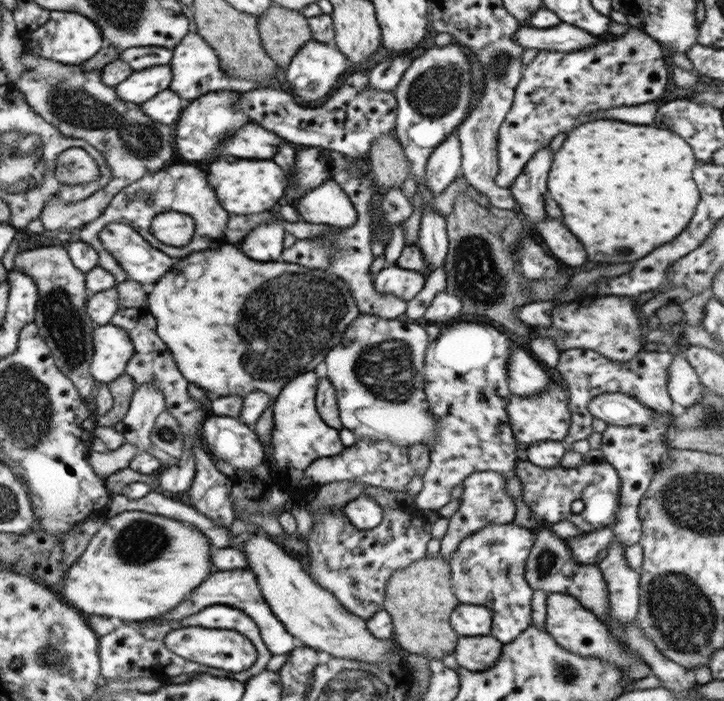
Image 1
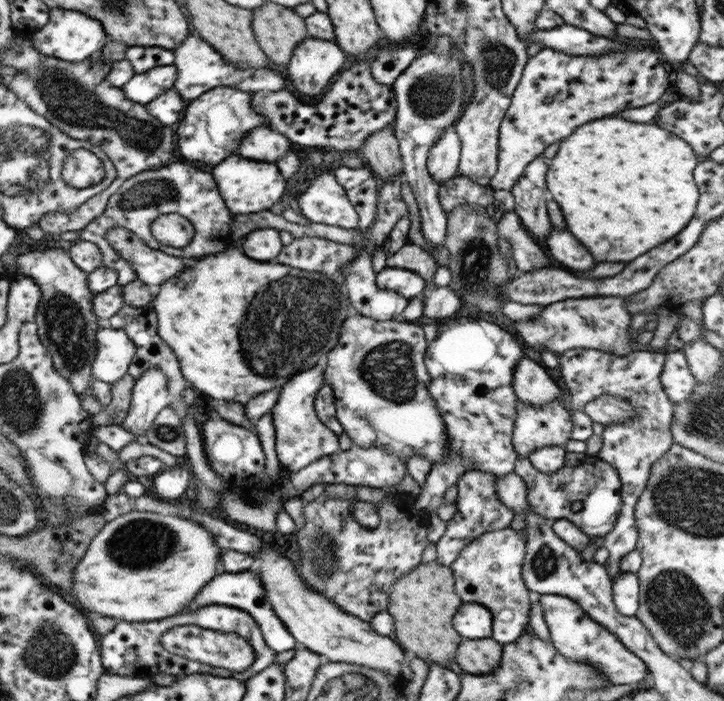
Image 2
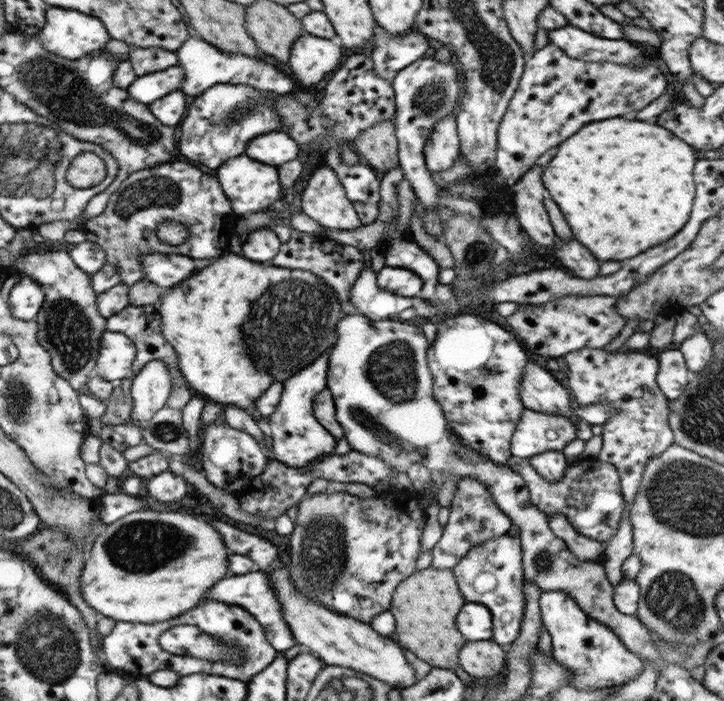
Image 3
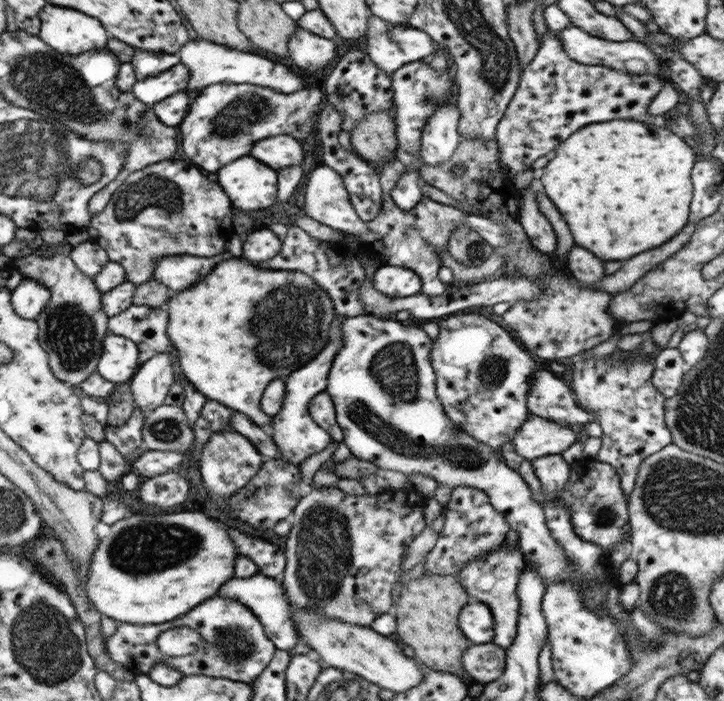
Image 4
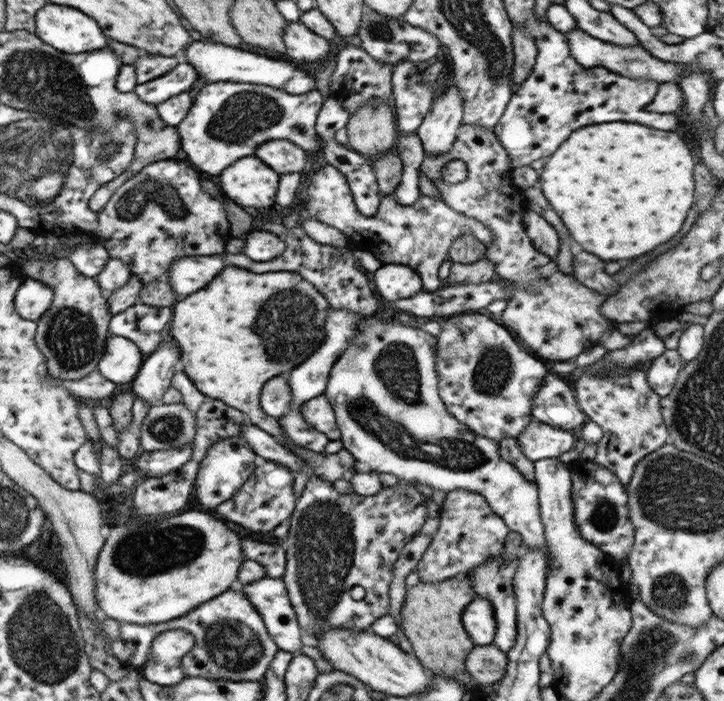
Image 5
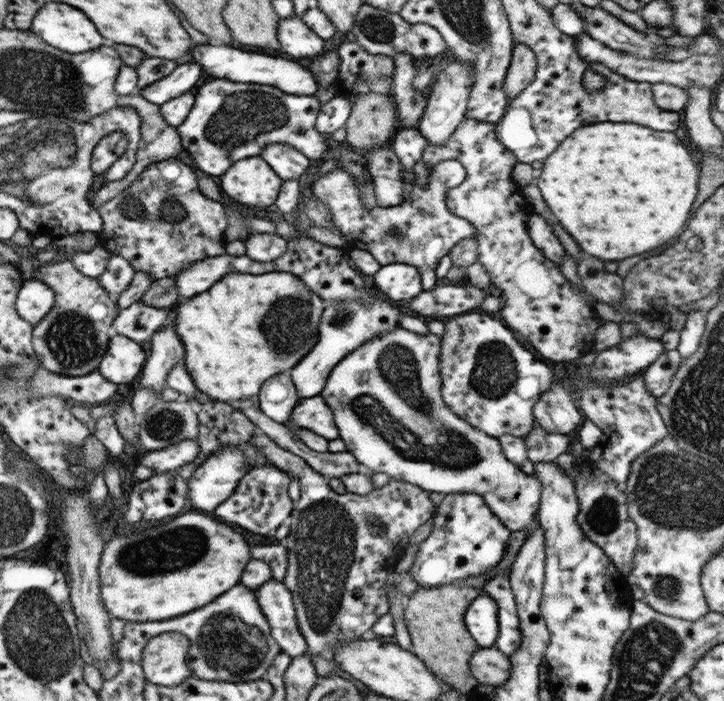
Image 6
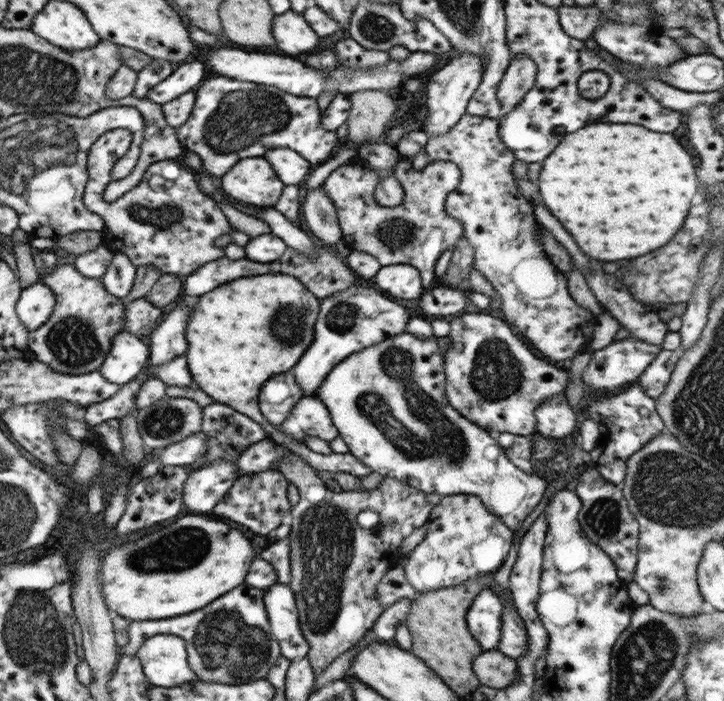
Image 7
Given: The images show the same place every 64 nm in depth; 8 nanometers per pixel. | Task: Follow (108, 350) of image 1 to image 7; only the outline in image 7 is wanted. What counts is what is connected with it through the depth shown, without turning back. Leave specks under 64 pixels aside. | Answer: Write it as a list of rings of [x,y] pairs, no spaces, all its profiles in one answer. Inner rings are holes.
[[[121,332],[111,340],[111,350],[97,370],[109,384],[123,386],[145,372],[149,364],[149,346],[133,334]]]

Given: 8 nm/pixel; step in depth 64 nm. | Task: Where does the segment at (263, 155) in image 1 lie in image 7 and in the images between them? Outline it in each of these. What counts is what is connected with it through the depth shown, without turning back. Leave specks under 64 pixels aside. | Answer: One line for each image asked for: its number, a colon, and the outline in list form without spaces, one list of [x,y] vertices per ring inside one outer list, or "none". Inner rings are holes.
2: [[[259,126],[251,130],[243,140],[239,140],[239,150],[235,154],[247,160],[275,164],[289,152],[291,152],[291,142],[283,134],[267,126]]]
3: [[[281,130],[279,132],[267,132],[267,134],[253,138],[247,144],[243,156],[249,156],[257,162],[263,162],[263,164],[277,168],[277,166],[297,158],[297,142]]]
4: [[[281,134],[281,136],[269,136],[255,142],[249,156],[267,164],[273,170],[281,170],[287,166],[301,164],[303,150],[295,138],[291,138],[289,134]]]
5: [[[267,140],[261,144],[255,154],[259,160],[263,160],[269,168],[273,168],[279,176],[301,172],[305,164],[305,150],[295,146],[289,140]]]
6: [[[281,142],[265,146],[259,158],[263,158],[281,180],[299,180],[299,176],[305,172],[309,164],[309,158],[305,158],[299,150]]]
7: [[[273,148],[273,150],[267,150],[265,156],[267,162],[273,166],[277,178],[285,184],[285,186],[293,186],[293,184],[301,184],[303,176],[307,172],[311,172],[311,164],[301,158],[295,150],[289,150],[289,148]]]

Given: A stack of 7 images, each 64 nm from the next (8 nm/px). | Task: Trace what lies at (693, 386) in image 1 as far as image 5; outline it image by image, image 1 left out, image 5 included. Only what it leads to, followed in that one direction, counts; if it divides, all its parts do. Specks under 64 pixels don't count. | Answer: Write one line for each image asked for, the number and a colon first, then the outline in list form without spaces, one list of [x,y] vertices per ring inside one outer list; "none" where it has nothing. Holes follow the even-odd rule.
2: [[[669,350],[665,352],[663,370],[659,376],[659,384],[667,396],[669,402],[679,404],[691,396],[691,390],[695,388],[695,378],[689,372],[687,358],[681,350]]]
3: [[[665,350],[657,356],[659,360],[659,368],[657,368],[657,388],[659,392],[669,400],[677,400],[683,392],[683,388],[687,388],[687,380],[689,380],[689,370],[685,364],[685,358],[679,350]]]
4: [[[661,348],[661,352],[653,358],[653,374],[651,386],[663,396],[675,396],[677,388],[681,388],[681,378],[687,370],[687,364],[677,348]]]
5: [[[665,350],[661,356],[657,356],[651,366],[647,368],[647,386],[659,396],[665,398],[677,380],[679,370],[683,368],[683,360],[677,350]]]

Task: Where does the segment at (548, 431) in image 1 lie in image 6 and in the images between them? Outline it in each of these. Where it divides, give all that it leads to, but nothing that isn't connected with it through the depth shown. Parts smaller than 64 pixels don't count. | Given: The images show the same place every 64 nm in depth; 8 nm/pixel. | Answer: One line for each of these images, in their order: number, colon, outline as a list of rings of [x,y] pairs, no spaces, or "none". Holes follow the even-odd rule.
2: [[[517,400],[513,422],[511,442],[517,456],[529,456],[545,446],[565,446],[573,432],[573,420],[563,408],[563,400],[543,406]]]
3: [[[525,408],[515,432],[511,436],[511,456],[529,460],[531,456],[563,450],[571,440],[577,438],[575,424],[561,414],[543,414]]]
4: [[[529,412],[527,420],[511,442],[515,452],[531,462],[541,456],[561,454],[575,442],[575,434],[569,426],[539,418]]]
5: [[[531,418],[525,432],[519,434],[515,440],[519,442],[519,448],[523,450],[523,456],[529,462],[537,462],[545,458],[559,458],[563,452],[575,446],[571,432],[553,428],[535,418]]]
6: [[[533,426],[527,436],[523,436],[527,446],[527,458],[537,462],[555,462],[555,458],[563,452],[567,452],[567,434],[555,434],[547,432],[541,426]]]

